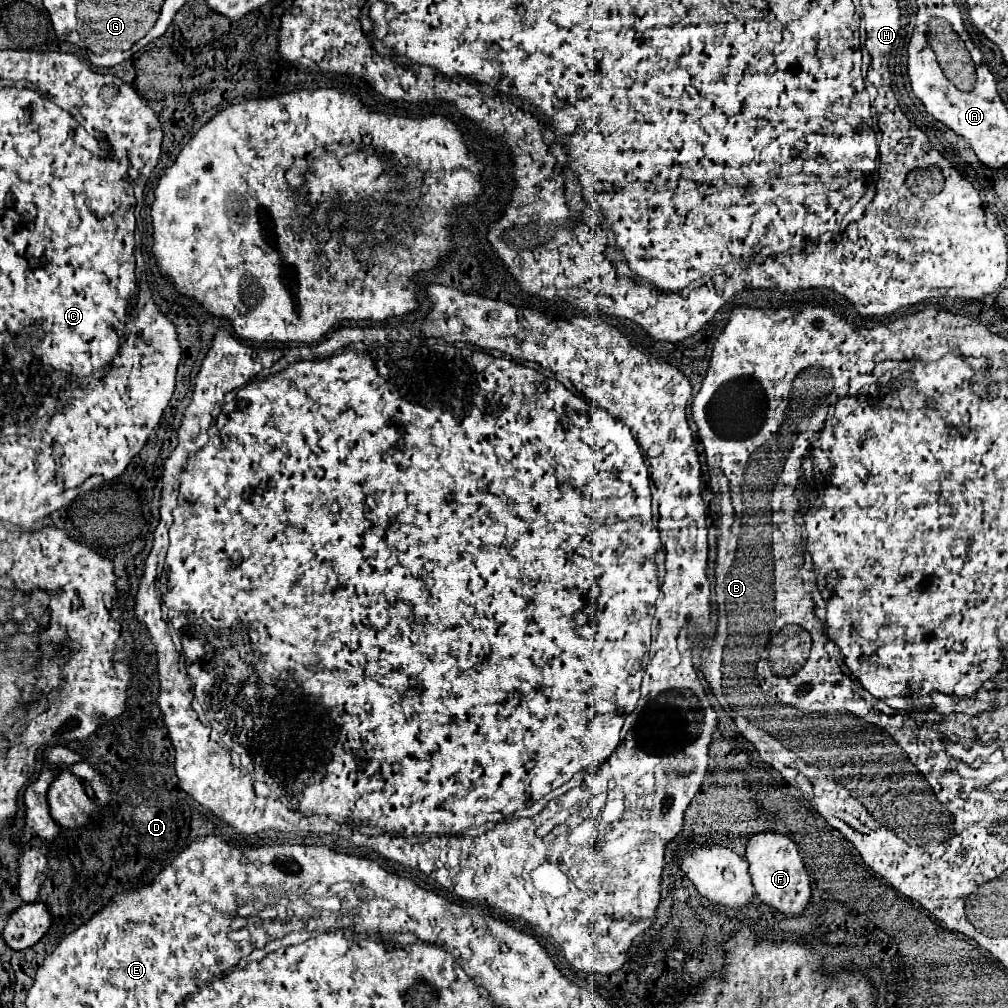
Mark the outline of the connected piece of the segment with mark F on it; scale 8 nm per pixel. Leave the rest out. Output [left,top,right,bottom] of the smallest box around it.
[745,833,811,915]

